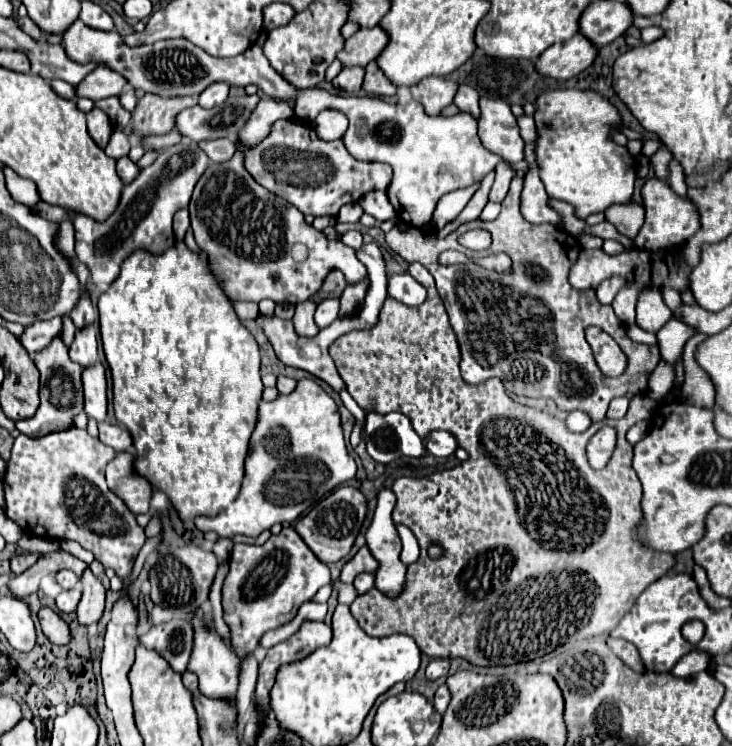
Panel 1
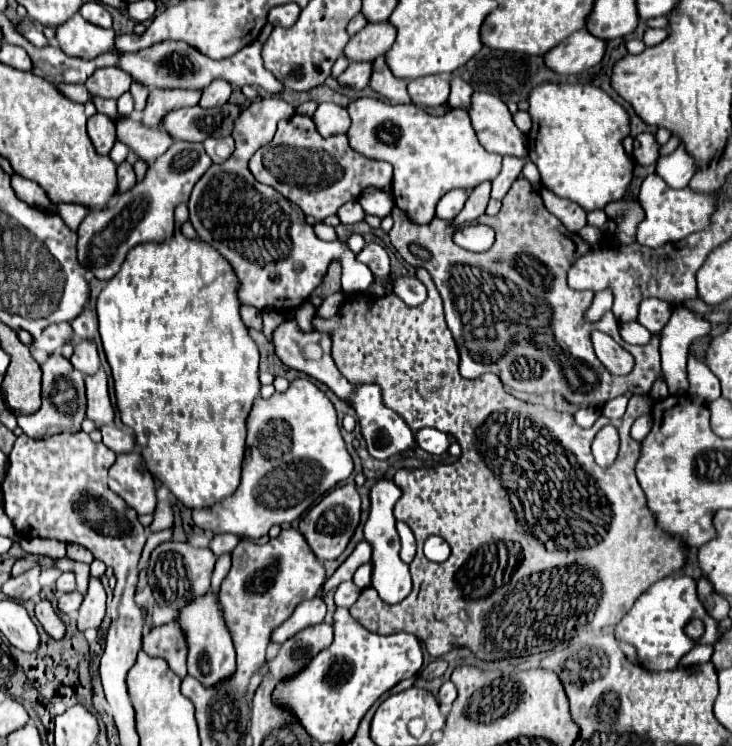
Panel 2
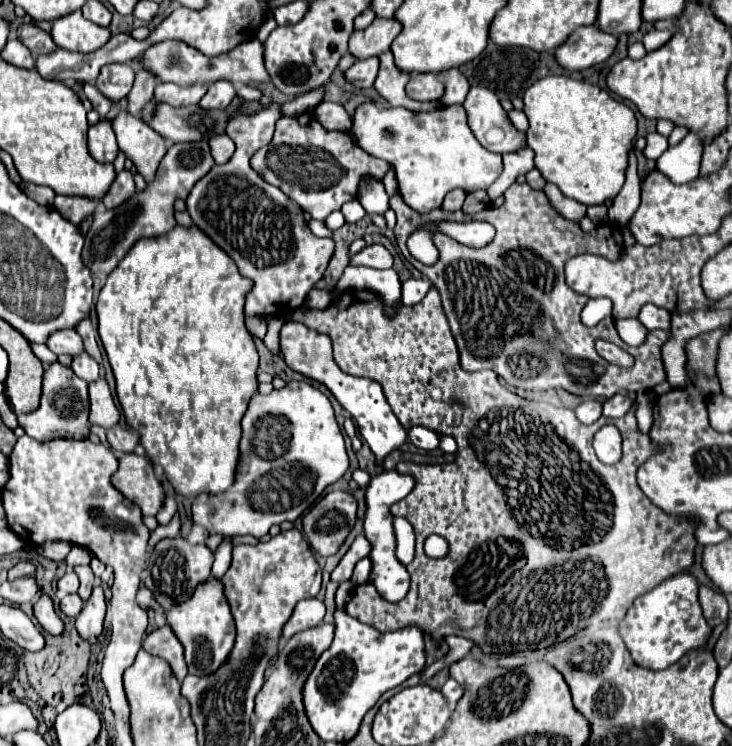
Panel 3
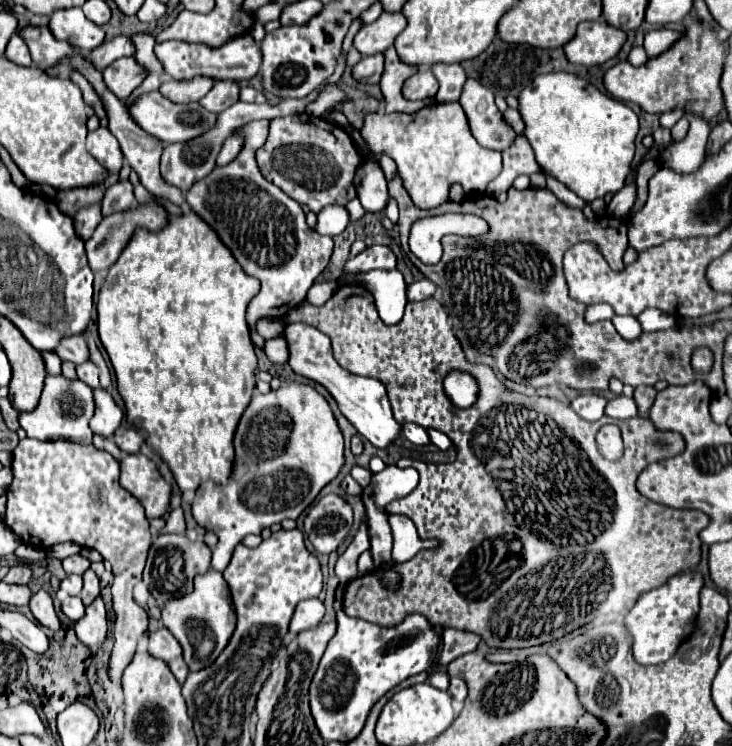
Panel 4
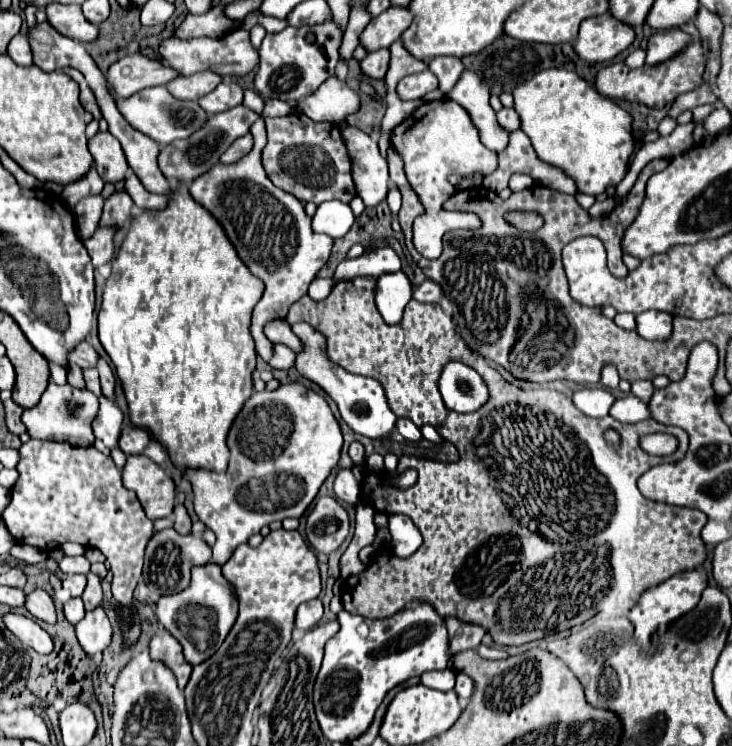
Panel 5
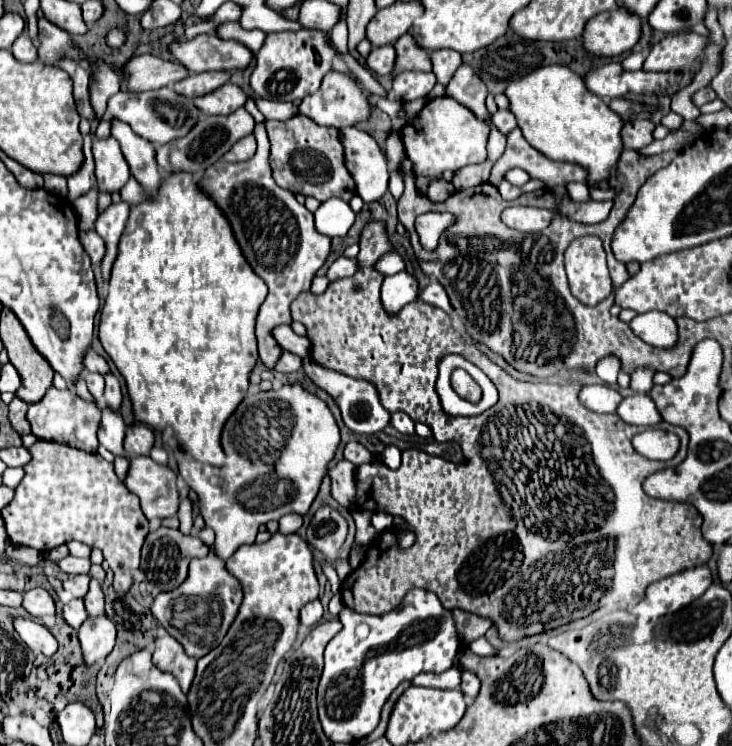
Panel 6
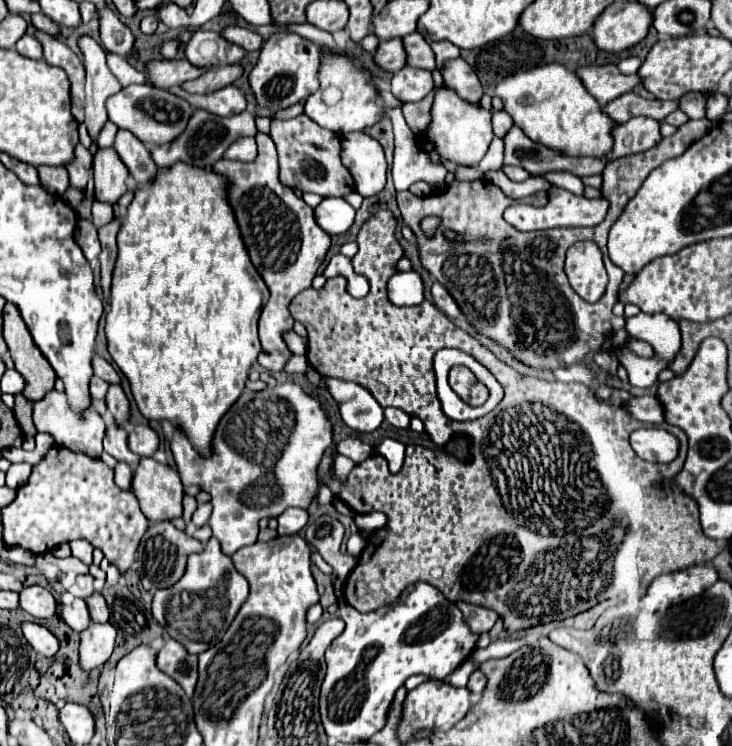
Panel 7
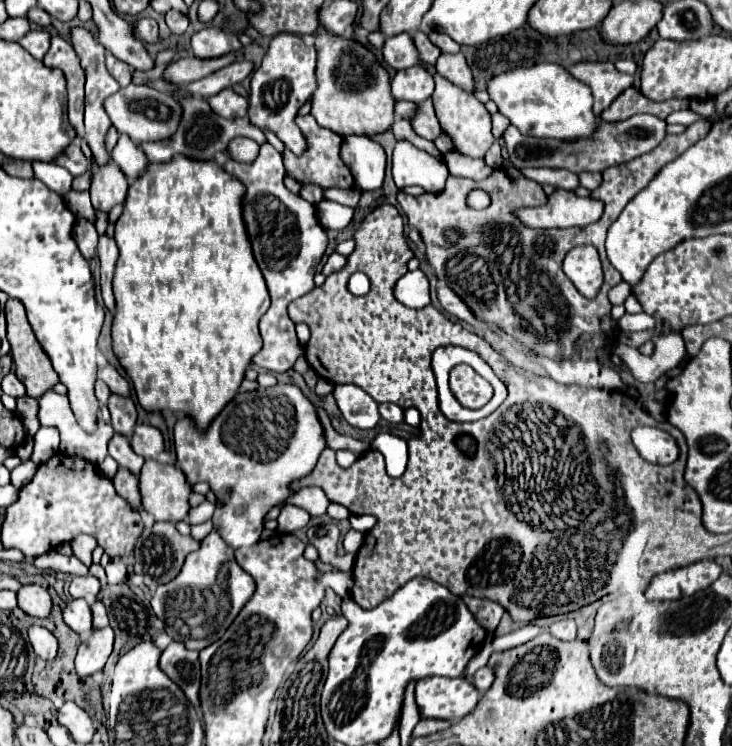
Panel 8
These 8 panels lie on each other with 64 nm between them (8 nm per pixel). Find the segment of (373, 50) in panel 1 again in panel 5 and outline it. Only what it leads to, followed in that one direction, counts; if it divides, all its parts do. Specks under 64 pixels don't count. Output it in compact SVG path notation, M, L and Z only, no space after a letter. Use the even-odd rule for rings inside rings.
M390 6L380 16L372 18L370 24L360 34L360 44L372 52L380 48L388 48L392 42L400 38L400 34L410 26L412 12L402 6Z

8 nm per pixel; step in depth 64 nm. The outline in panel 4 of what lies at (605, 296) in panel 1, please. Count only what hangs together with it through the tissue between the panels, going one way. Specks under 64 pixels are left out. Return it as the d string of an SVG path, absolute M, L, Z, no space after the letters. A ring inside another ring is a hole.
M598 303L587 307L585 320L589 324L600 320L611 320L615 315L613 308L608 303Z

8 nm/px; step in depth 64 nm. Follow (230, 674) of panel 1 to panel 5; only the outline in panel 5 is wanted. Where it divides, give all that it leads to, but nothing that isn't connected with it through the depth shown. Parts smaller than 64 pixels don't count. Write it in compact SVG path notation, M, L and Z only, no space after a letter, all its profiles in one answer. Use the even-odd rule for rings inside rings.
M208 562L202 566L192 566L192 582L186 590L170 596L162 596L156 602L156 616L162 626L182 644L184 656L192 666L204 662L210 654L214 654L228 630L234 626L238 614L238 598L232 584L222 576L218 564Z

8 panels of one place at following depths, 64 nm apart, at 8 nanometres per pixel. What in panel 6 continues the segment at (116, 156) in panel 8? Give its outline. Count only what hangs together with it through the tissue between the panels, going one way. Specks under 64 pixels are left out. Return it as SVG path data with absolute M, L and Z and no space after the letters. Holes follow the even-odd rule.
M112 122L112 136L118 140L120 150L130 166L132 176L146 192L156 192L162 176L158 172L158 164L154 158L152 144L144 142L144 138L138 138L130 126L124 126L122 122Z

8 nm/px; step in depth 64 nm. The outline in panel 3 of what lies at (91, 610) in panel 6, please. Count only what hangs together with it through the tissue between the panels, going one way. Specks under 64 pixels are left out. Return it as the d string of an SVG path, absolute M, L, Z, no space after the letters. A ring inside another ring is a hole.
M78 566L78 568L74 568L76 570L76 574L78 574L78 578L80 578L80 590L78 590L78 596L86 602L88 598L90 598L90 594L92 594L92 588L94 588L94 574L92 574L92 570L90 570L90 566Z

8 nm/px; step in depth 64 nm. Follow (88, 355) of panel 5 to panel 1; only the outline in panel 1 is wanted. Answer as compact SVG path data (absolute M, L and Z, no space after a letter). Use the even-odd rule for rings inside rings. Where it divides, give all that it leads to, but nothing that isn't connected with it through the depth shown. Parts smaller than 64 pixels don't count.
M52 318L48 322L36 322L36 326L26 328L20 342L24 344L24 348L28 350L28 354L34 359L36 352L48 348L50 342L54 338L58 338L60 334L62 334L62 318Z

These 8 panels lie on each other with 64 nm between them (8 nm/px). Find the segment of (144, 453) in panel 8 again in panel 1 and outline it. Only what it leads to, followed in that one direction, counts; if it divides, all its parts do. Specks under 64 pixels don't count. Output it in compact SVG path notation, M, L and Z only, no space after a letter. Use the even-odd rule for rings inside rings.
M100 422L98 428L100 428L100 440L106 446L112 446L116 452L132 450L132 436L122 426L110 424L110 422Z

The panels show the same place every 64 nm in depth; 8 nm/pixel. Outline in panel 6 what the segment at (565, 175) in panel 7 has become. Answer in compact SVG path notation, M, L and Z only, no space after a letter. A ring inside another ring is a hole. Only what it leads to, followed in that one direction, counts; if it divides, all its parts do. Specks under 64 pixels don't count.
M568 182L566 184L566 190L572 198L576 198L578 202L582 200L590 200L590 194L588 194L588 186L584 182Z

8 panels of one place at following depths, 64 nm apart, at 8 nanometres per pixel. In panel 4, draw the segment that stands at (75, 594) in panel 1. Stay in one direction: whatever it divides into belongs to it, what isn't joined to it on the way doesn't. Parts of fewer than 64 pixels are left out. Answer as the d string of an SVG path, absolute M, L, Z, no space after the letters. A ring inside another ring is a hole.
M74 596L74 598L68 598L68 600L64 600L62 602L62 612L70 618L70 620L78 620L78 618L82 618L84 616L84 604L82 604L82 600L78 598L78 596Z

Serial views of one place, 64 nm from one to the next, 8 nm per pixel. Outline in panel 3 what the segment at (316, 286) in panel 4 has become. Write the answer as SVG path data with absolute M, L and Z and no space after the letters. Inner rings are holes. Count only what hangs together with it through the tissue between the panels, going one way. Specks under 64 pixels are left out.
M313 288L305 301L305 304L309 308L313 309L324 309L328 306L331 300L331 290L320 290L317 288Z

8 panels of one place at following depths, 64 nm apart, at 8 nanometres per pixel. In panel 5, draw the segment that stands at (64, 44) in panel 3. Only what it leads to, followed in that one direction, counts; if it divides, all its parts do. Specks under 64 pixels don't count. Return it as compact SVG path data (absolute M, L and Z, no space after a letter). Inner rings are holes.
M48 4L46 16L60 34L68 34L68 38L80 40L80 42L92 42L98 36L98 28L92 26L78 4Z

